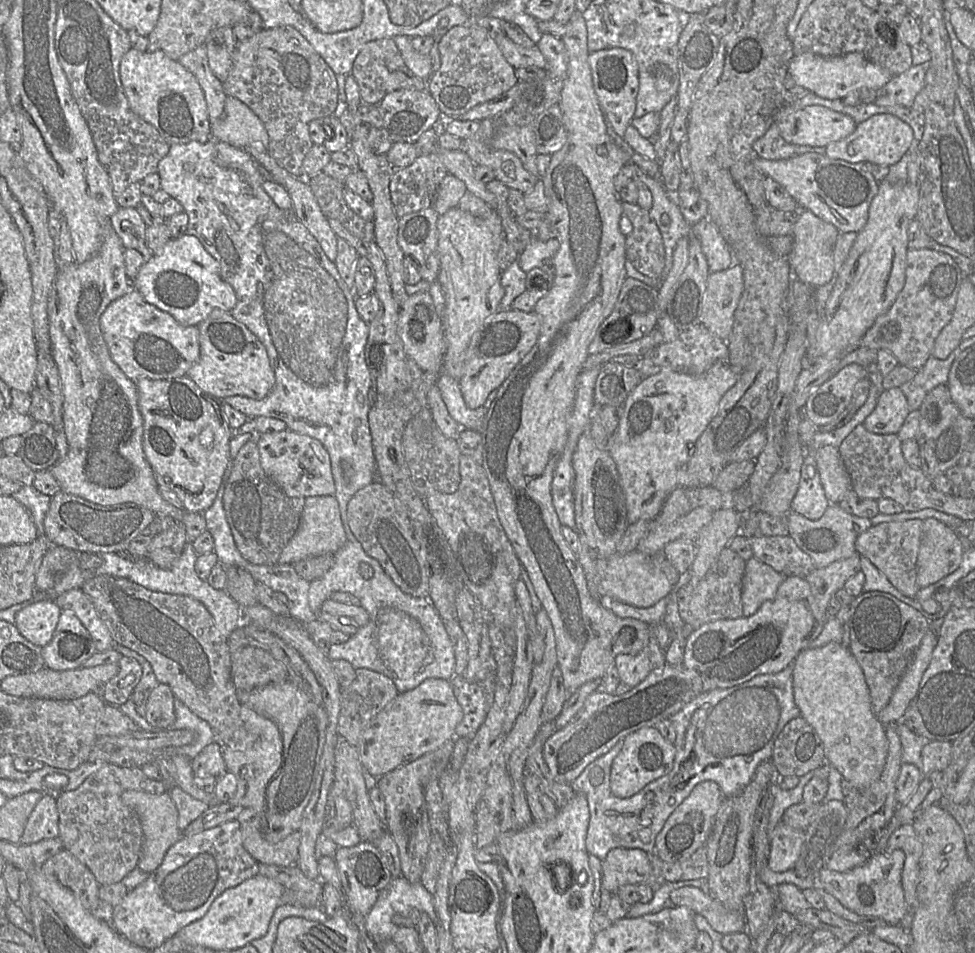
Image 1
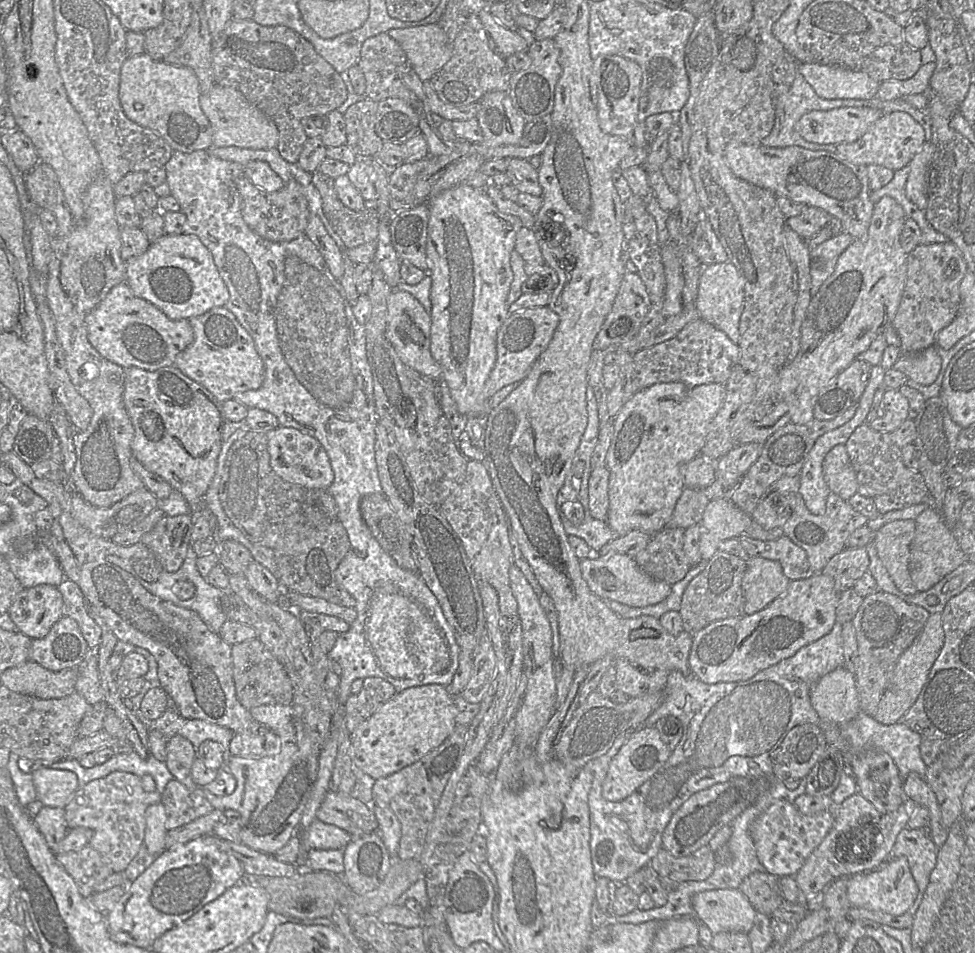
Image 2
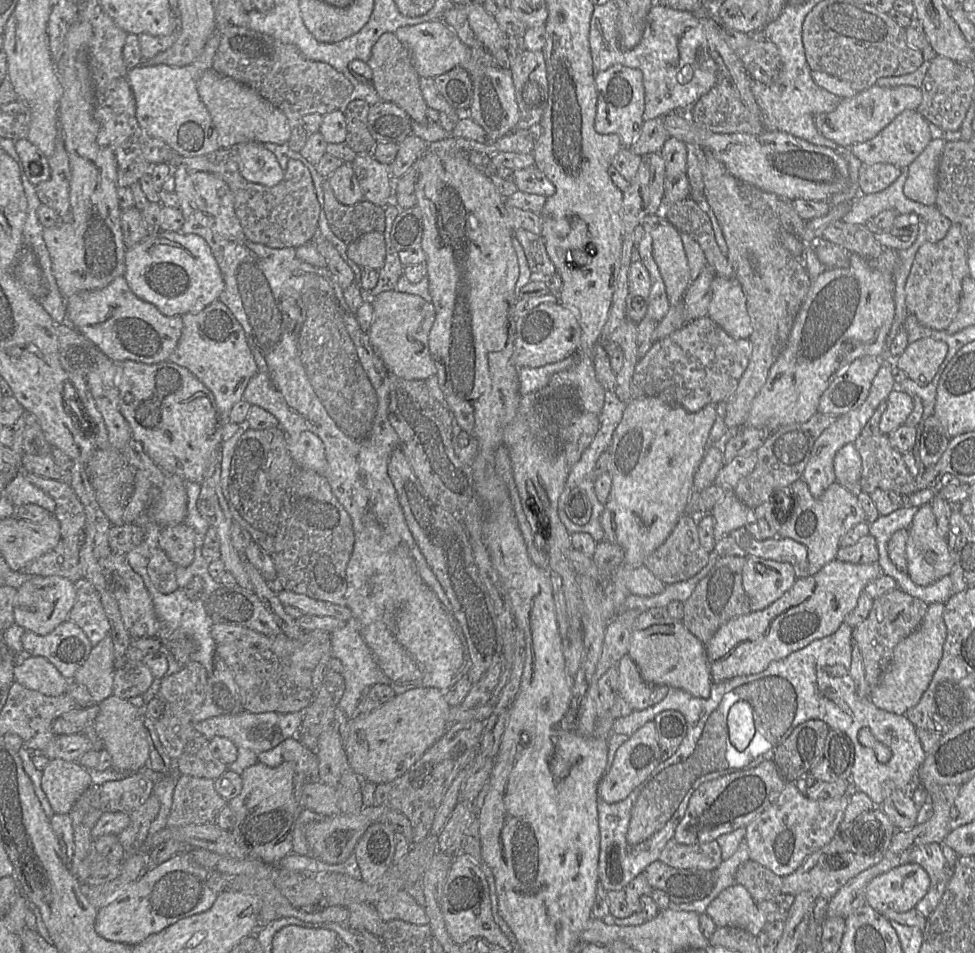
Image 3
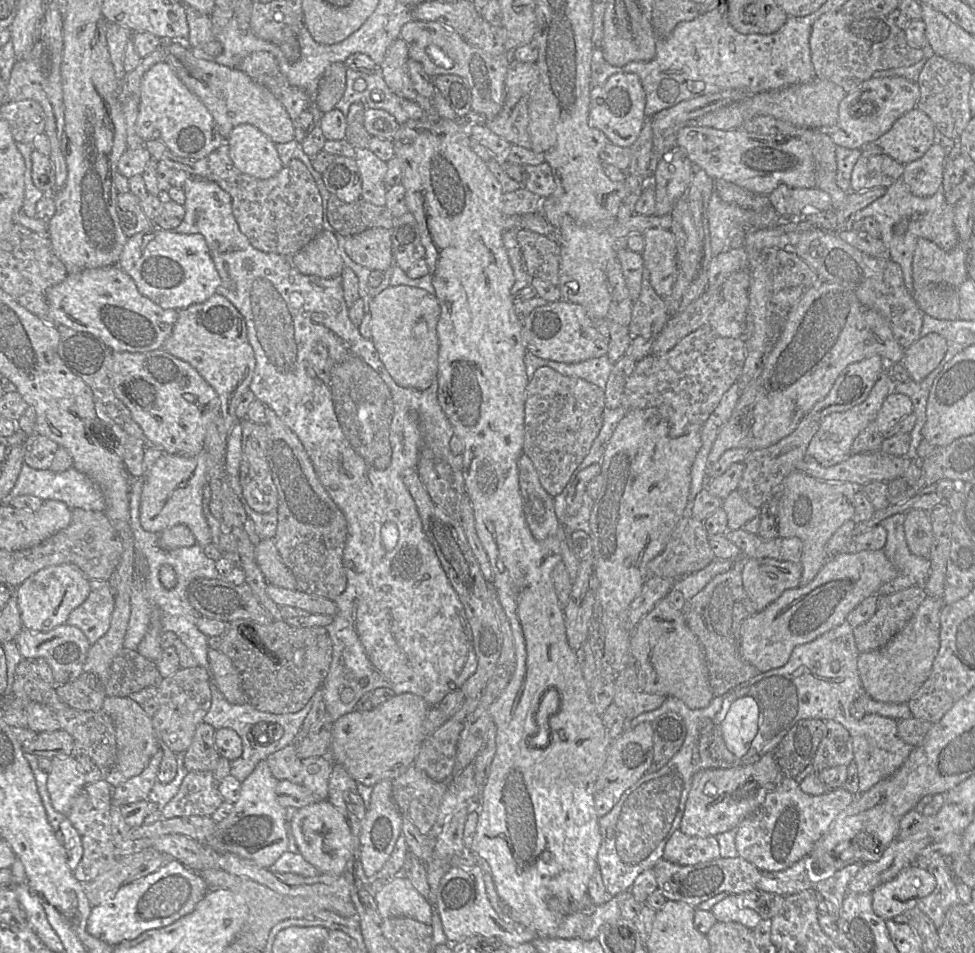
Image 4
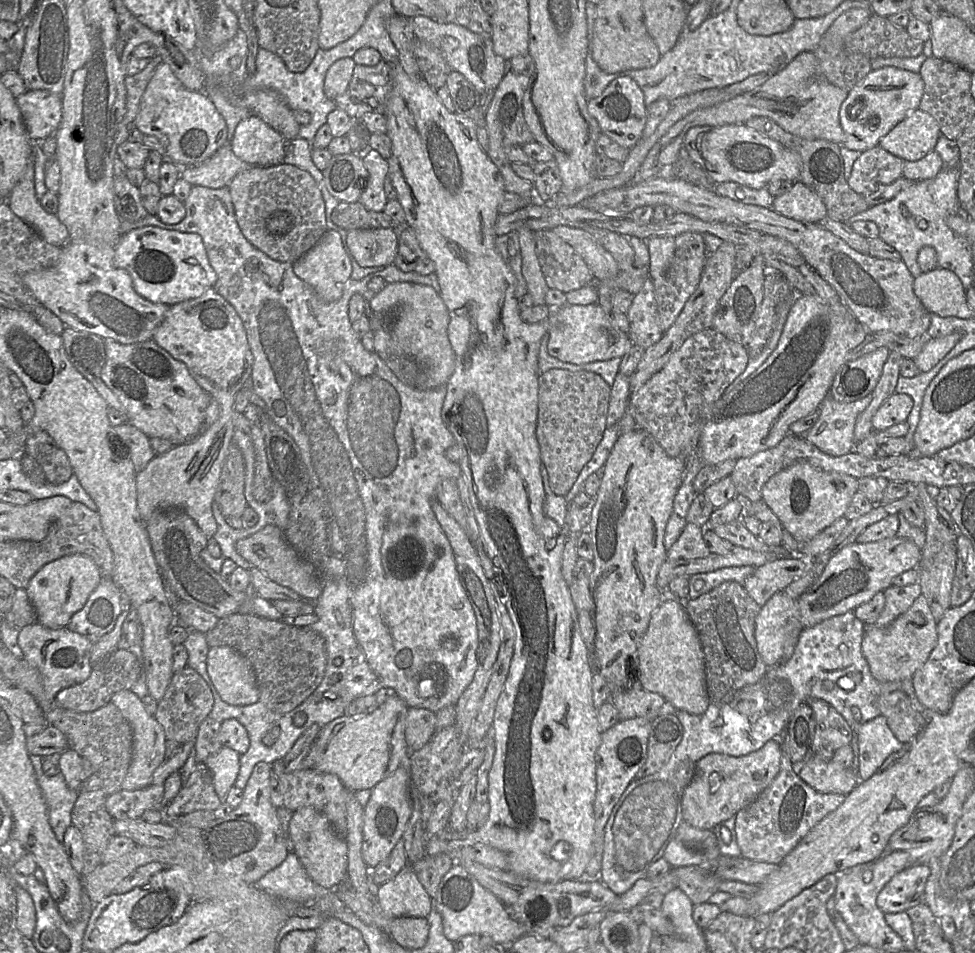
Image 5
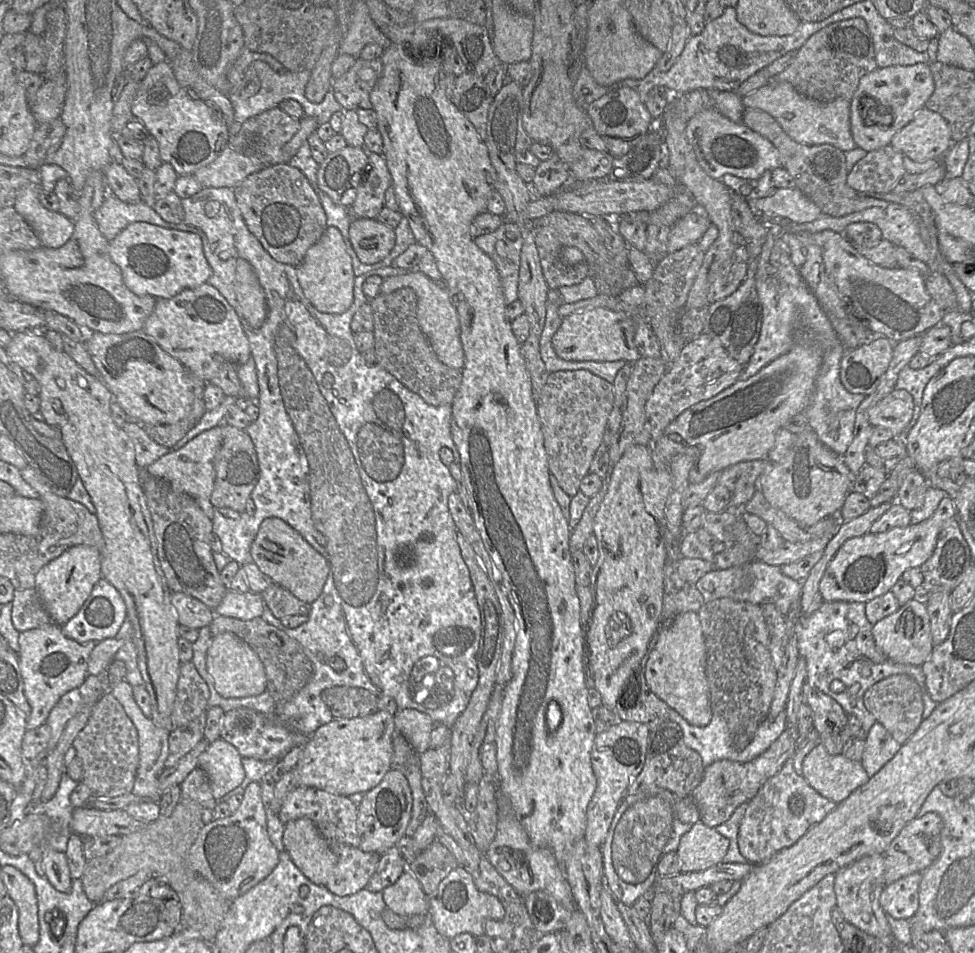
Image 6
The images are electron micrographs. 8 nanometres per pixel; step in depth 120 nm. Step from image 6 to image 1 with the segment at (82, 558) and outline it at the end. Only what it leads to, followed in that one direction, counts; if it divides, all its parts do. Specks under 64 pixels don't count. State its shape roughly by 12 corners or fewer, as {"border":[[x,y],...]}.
{"border":[[55,599],[35,601],[15,615],[31,643],[44,647],[62,609]]}

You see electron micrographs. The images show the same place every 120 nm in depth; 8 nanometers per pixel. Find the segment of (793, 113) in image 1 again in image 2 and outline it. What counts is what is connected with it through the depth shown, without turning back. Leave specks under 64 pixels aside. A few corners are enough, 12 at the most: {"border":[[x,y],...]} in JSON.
{"border":[[868,106],[813,110],[794,129],[807,142],[851,143],[882,115]]}

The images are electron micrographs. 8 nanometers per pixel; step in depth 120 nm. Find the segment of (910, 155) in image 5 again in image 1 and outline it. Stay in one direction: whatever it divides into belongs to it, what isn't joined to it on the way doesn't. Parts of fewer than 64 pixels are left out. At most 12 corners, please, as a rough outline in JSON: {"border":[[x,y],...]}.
{"border":[[888,113],[871,116],[825,155],[891,166],[913,130]]}

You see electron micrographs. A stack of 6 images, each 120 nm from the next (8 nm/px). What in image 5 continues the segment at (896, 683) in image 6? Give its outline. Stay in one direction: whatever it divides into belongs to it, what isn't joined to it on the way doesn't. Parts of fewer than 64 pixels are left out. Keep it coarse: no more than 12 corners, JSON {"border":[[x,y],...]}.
{"border":[[901,690],[879,696],[875,706],[904,745],[925,726]]}

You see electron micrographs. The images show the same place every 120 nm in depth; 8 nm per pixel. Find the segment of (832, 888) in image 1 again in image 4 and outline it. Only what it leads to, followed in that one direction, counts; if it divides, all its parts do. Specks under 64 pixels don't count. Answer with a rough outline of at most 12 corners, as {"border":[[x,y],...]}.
{"border":[[911,864],[872,892],[886,921],[916,907],[935,887]]}

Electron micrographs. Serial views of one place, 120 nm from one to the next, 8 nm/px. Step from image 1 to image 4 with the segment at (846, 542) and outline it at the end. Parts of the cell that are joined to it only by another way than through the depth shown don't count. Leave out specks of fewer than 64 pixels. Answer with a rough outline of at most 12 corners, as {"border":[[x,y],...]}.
{"border":[[802,471],[767,501],[778,537],[803,542],[800,586],[852,520],[858,488]]}

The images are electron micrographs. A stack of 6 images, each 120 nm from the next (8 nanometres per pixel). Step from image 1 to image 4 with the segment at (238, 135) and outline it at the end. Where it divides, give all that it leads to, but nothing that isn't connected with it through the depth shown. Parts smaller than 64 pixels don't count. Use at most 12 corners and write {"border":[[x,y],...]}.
{"border":[[169,41],[166,60],[227,139],[240,124],[295,138],[282,103],[239,69]]}

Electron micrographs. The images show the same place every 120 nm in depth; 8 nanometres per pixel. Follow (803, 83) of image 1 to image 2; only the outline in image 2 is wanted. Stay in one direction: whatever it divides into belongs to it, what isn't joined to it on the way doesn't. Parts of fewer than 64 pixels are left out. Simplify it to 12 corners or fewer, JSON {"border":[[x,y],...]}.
{"border":[[800,63],[824,99],[871,99],[880,85],[865,72]]}

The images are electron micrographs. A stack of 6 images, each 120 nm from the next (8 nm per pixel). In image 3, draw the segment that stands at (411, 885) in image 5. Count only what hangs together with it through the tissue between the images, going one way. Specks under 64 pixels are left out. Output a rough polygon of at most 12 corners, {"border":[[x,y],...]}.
{"border":[[406,890],[374,906],[385,923],[429,923],[424,907]]}

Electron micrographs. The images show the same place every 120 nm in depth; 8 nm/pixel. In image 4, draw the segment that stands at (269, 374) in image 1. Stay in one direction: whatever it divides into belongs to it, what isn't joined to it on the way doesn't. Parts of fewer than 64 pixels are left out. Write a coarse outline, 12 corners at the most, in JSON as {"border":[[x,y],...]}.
{"border":[[224,296],[178,311],[163,349],[214,389],[228,435],[255,356]]}

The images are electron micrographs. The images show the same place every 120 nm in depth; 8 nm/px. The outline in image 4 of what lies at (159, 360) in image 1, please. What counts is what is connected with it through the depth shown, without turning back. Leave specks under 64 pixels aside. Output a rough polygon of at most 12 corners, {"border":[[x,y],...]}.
{"border":[[117,264],[46,291],[54,323],[116,352],[163,349],[178,319]]}

